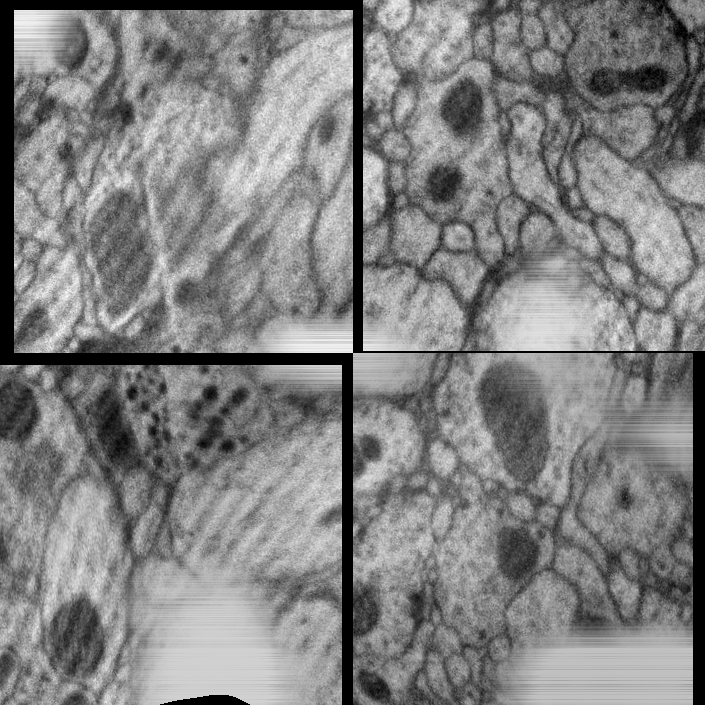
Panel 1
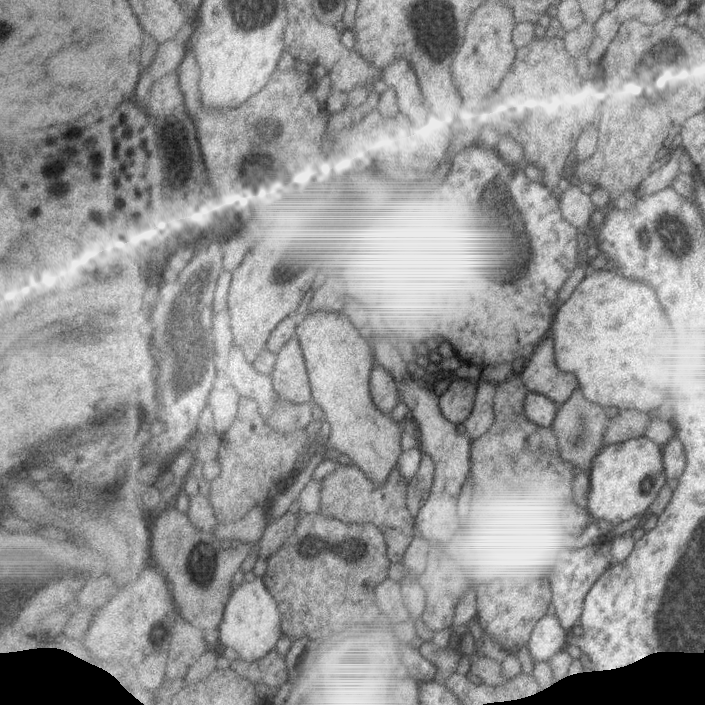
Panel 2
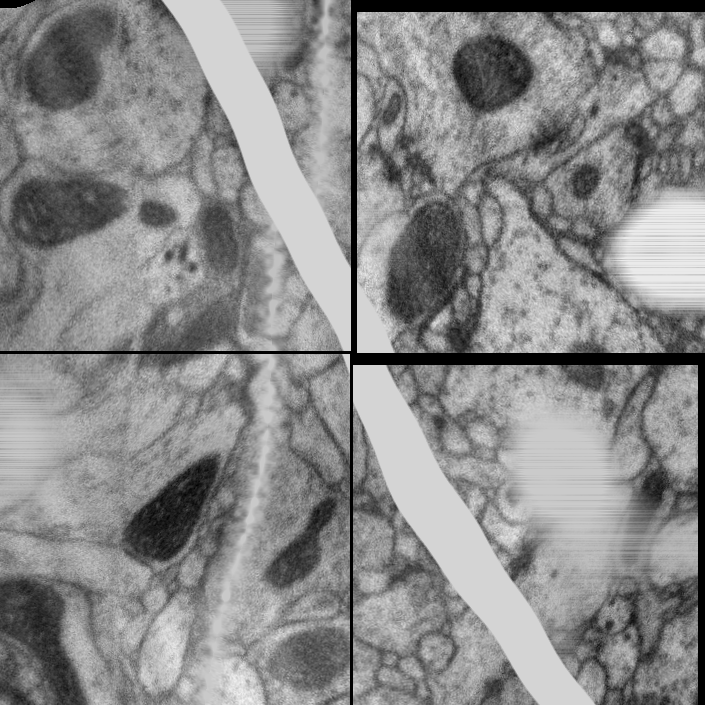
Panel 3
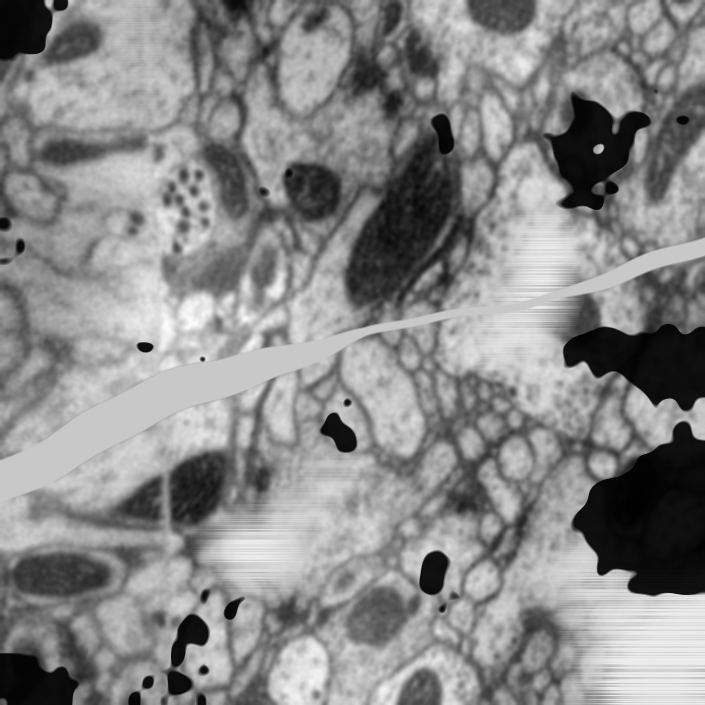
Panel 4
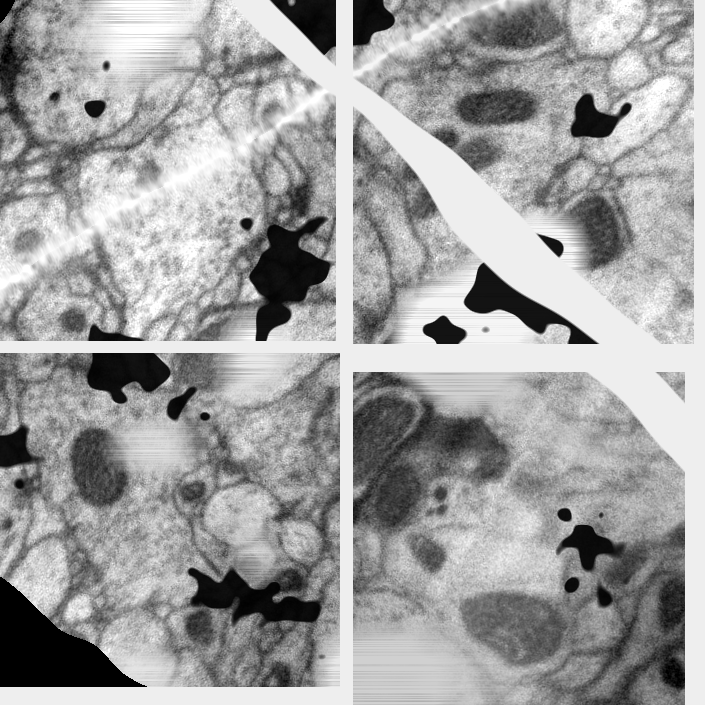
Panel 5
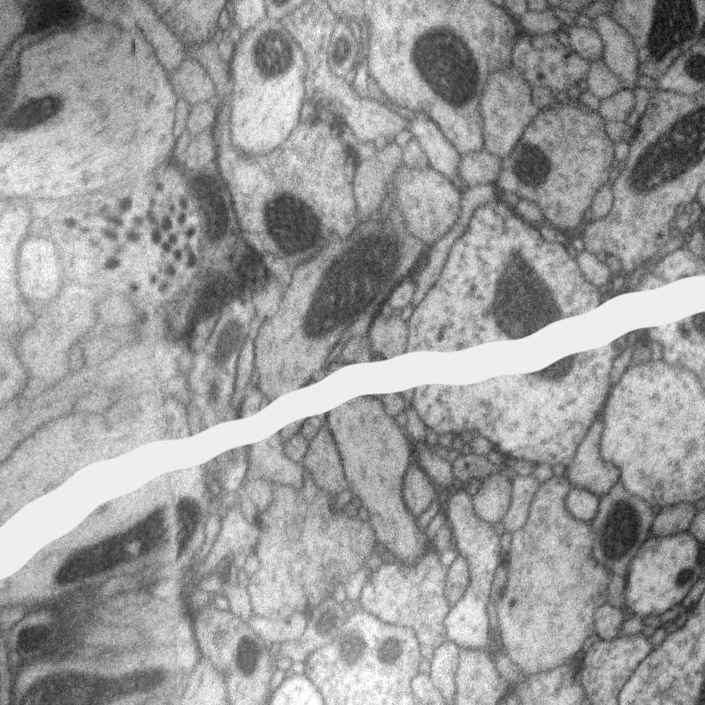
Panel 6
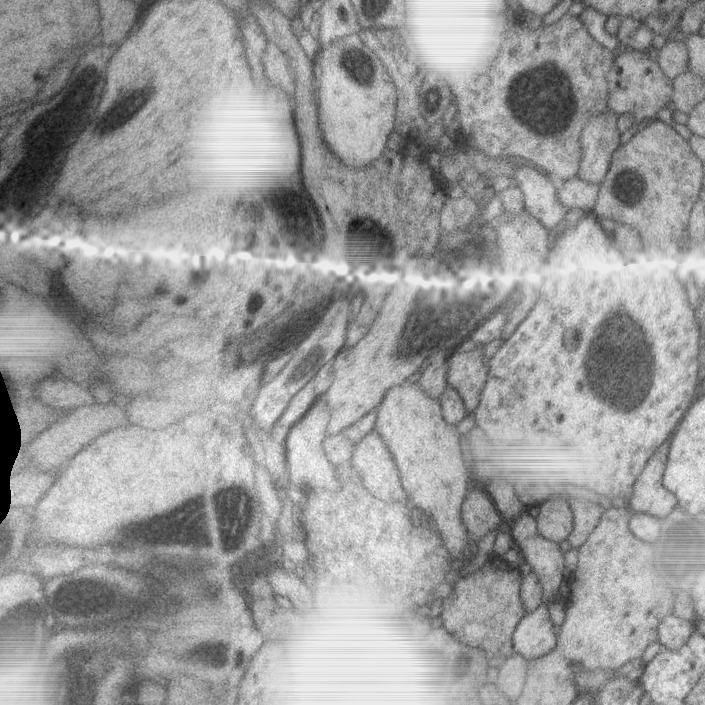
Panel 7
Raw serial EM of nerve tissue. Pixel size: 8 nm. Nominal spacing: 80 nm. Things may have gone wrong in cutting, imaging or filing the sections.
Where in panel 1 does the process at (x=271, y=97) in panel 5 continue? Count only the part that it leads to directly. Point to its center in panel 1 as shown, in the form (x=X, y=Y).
(x=536, y=230)

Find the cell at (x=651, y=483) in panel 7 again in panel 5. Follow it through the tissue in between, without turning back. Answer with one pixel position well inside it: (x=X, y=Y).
(x=157, y=98)

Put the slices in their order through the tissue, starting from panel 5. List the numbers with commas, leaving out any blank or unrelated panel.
5, 3, 4, 7, 6, 2, 1

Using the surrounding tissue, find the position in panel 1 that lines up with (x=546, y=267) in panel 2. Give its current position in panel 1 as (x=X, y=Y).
(x=456, y=390)

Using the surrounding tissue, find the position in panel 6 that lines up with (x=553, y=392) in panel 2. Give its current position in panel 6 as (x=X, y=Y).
(x=591, y=488)

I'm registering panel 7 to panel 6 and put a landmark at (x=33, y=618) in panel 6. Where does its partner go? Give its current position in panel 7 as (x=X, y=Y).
(x=72, y=575)

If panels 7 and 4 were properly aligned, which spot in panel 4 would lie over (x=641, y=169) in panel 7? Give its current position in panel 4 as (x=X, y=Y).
(x=583, y=93)

